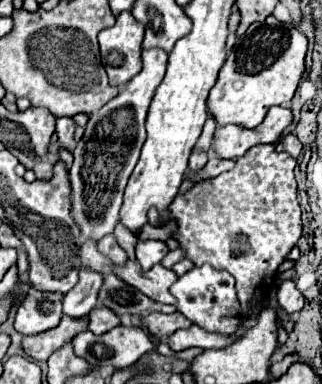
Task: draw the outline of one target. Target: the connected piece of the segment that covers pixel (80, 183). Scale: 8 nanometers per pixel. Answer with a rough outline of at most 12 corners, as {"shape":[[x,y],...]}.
{"shape":[[168,54],[90,116],[70,168],[72,216],[92,242],[118,224]]}

